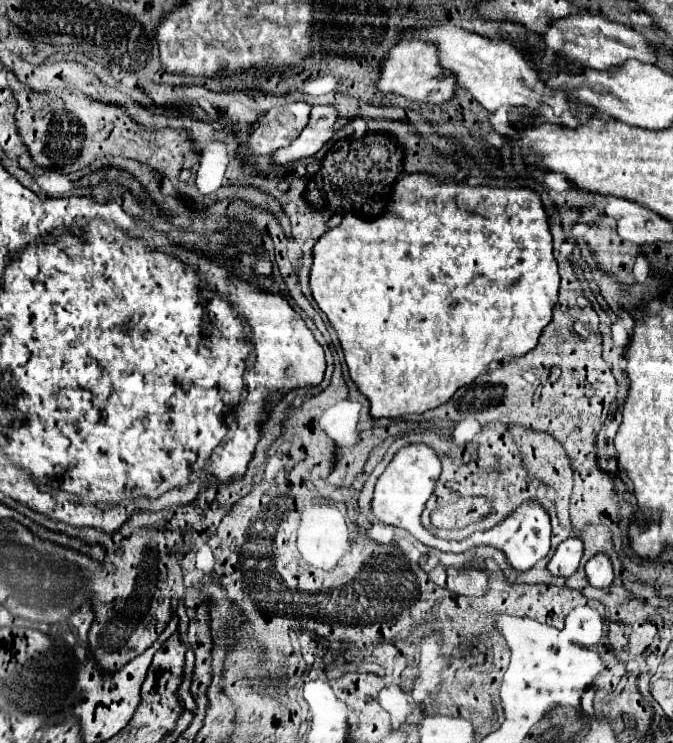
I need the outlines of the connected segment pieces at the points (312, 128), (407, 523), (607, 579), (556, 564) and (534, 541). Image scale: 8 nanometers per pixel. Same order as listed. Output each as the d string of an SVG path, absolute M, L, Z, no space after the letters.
M314 106L310 120L300 136L290 146L280 148L272 154L272 166L288 166L296 160L314 156L332 138L332 126L336 124L336 120L338 114L334 108Z
M412 444L396 452L392 462L386 466L384 474L376 482L374 498L372 498L372 514L384 522L398 526L406 532L410 532L414 538L418 538L422 544L440 550L440 538L432 536L422 524L420 514L424 510L424 504L428 502L436 480L440 478L440 460L436 452L432 452L426 444Z
M596 554L586 562L586 578L594 588L606 588L614 580L612 564L604 554Z
M568 538L568 540L564 540L564 542L556 548L554 556L552 556L550 562L548 562L550 574L554 574L554 576L570 576L570 574L578 568L578 564L580 564L582 550L584 550L584 548L582 548L582 542L580 542L578 538Z
M524 502L520 508L520 572L530 570L550 552L550 518L538 502Z

